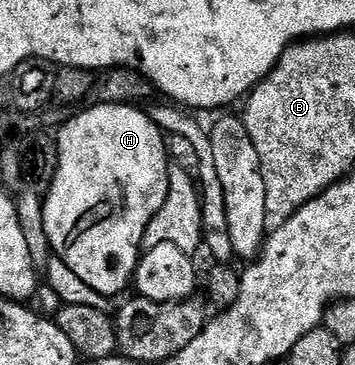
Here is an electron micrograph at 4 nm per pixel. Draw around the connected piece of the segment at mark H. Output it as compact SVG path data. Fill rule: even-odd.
M92 104L84 109L59 127L60 138L55 139L58 172L42 202L45 230L51 253L61 258L74 276L90 284L93 294L115 299L116 294L133 285L146 228L162 204L166 204L170 165L168 144L166 134L156 126L151 113L144 111L143 114L139 105Z

